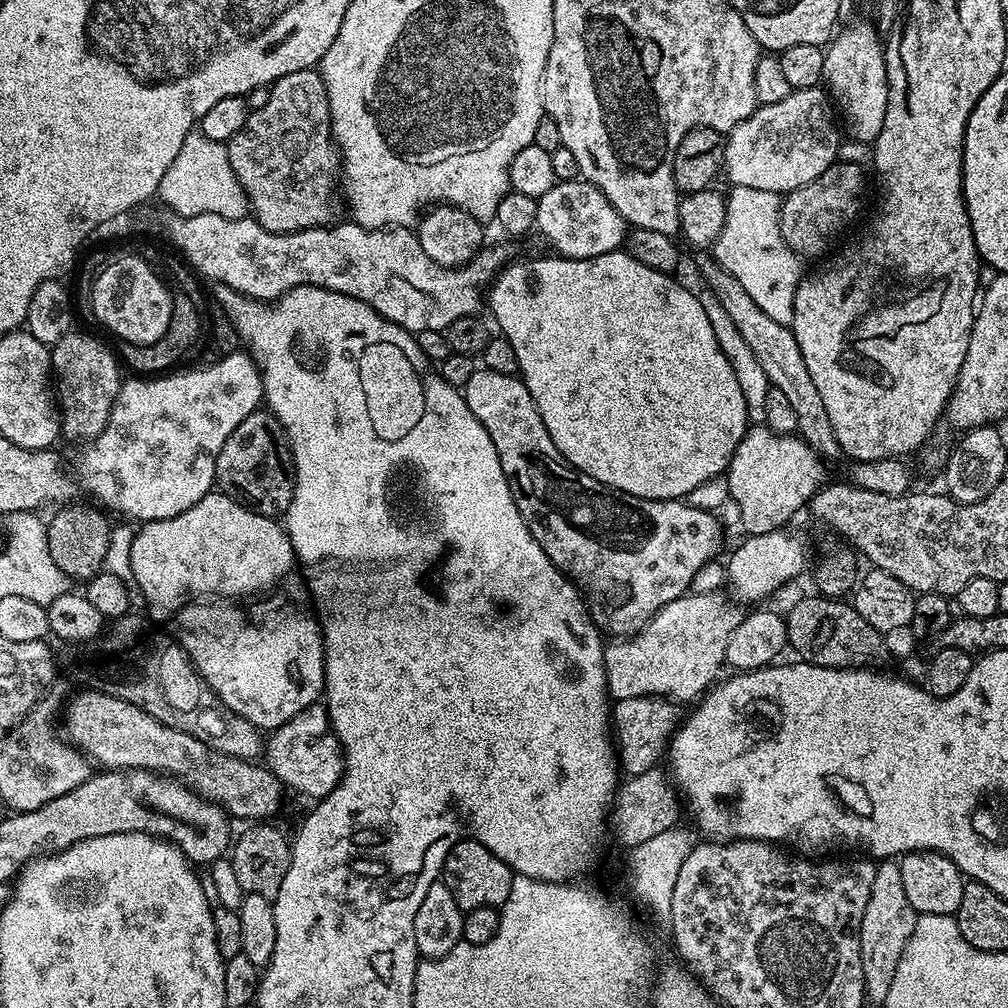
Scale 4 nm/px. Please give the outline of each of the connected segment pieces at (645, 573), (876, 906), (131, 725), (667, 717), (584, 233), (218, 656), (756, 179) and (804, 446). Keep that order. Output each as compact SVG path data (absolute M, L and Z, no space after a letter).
M476 370L473 371L472 377L466 381L462 391L466 406L470 406L474 418L478 418L478 422L482 422L482 426L486 426L486 434L490 434L490 442L494 442L494 450L498 450L498 458L502 462L506 482L510 486L514 502L518 506L530 534L534 534L534 538L540 543L542 550L546 550L550 562L554 562L558 571L563 572L575 584L576 591L584 597L584 603L588 606L588 613L592 615L592 621L598 625L601 633L608 635L609 632L612 638L627 638L641 632L648 619L658 610L662 610L662 606L674 602L679 596L685 595L689 591L694 574L697 574L702 566L721 555L719 553L720 543L724 540L724 532L720 529L720 520L714 513L707 512L704 508L695 508L694 505L688 504L692 502L685 502L683 499L647 500L646 498L638 498L634 494L614 490L610 486L590 478L590 474L582 474L576 468L571 468L554 446L554 442L538 414L538 406L534 406L534 398L530 398L530 390L525 386L523 380L516 376Z
M892 858L881 859L876 864L874 886L870 886L870 898L866 902L860 927L860 961L864 994L869 1005L883 1005L890 991L890 982L894 982L894 970L898 970L902 950L906 950L906 942L910 942L910 934L914 934L917 915L914 906L910 906L910 898L906 898L899 863Z
M95 690L80 691L84 692L67 701L62 728L72 747L80 749L89 761L100 763L101 769L141 768L171 776L204 799L219 804L229 817L248 820L244 822L267 821L279 810L285 785L263 763L222 754L189 732L158 722L146 710L122 698Z
M635 696L615 701L610 708L610 728L618 753L618 768L625 777L646 774L665 759L669 743L682 719L671 699L662 696Z
M583 178L561 180L546 194L537 199L537 233L548 239L553 253L568 257L569 260L585 260L617 251L625 243L630 226L614 210L614 206L594 185Z
M213 490L198 502L194 502L190 510L182 510L182 514L174 518L141 523L136 528L136 537L130 546L130 566L136 575L136 588L144 591L149 617L152 615L156 620L168 620L185 604L185 608L180 612L180 647L188 653L188 659L192 661L200 677L214 690L221 704L249 720L255 728L271 730L282 726L287 720L294 718L294 714L306 710L321 699L324 690L324 635L320 632L320 622L314 615L307 583L296 563L296 555L290 546L290 538L284 531L283 523L277 522L271 516L263 516L243 508L238 501L232 500L219 490Z
M823 87L797 88L782 102L760 104L738 126L727 133L724 141L723 175L728 175L729 185L750 190L770 190L777 194L787 194L814 182L822 170L837 163L842 143L842 129L829 93Z
M764 424L751 425L742 442L738 444L734 458L728 463L728 471L724 475L724 482L727 482L730 496L738 510L736 514L738 522L746 522L741 529L747 535L757 536L779 531L785 527L787 520L800 508L805 509L814 493L823 487L827 479L824 467L826 467L825 461L801 437L791 433L779 435L770 431Z

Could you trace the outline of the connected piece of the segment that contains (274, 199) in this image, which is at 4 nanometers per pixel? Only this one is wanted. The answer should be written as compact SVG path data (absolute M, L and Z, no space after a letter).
M316 68L298 70L294 74L286 74L282 78L278 78L276 83L270 87L270 99L266 101L266 106L249 111L246 126L242 126L242 130L238 130L238 134L234 134L234 138L227 141L226 147L228 161L246 194L251 215L266 230L271 232L297 232L307 228L323 228L331 225L337 219L336 192L338 196L338 181L342 176L342 157L339 148L336 147L336 141L332 138L332 119L330 118L330 102L326 98L326 86Z

